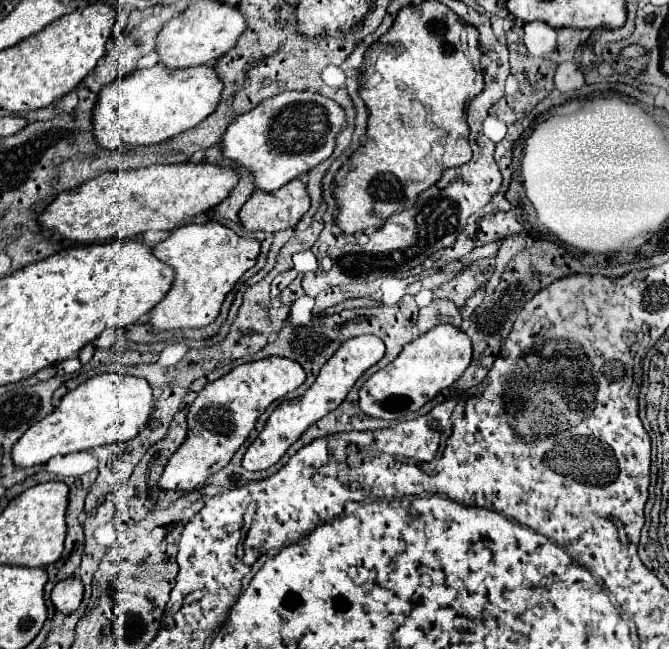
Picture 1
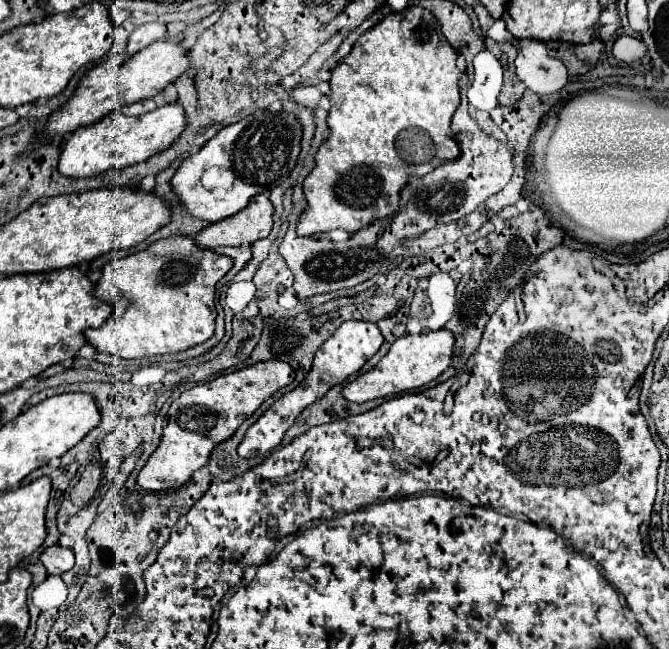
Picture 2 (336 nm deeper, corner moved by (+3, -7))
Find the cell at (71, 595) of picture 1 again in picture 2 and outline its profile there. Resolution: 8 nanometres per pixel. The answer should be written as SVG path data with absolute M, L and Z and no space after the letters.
M63 545L45 547L39 559L45 565L45 569L47 569L49 575L61 575L67 569L71 569L71 565L75 565L73 551L67 549L67 547L63 547Z

